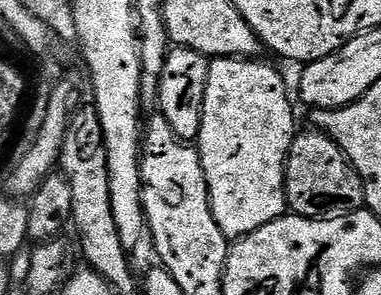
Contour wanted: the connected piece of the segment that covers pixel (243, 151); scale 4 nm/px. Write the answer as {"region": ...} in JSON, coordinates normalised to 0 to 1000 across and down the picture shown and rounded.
{"region":[[[551,203],[541,254],[530,410],[514,498],[546,617],[546,658],[567,766],[596,807],[648,800],[682,766],[730,746],[753,715],[751,525],[777,458],[772,366],[751,329],[751,285],[709,217],[675,203]]]}

